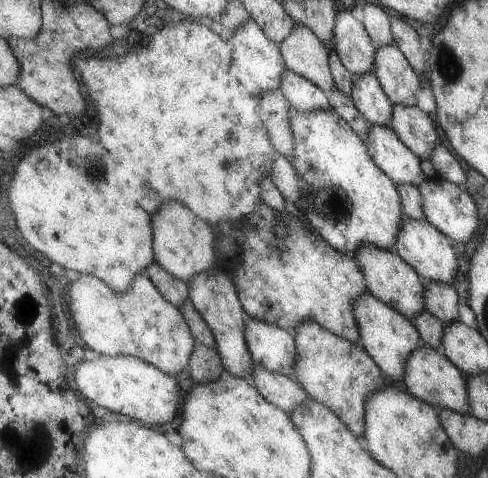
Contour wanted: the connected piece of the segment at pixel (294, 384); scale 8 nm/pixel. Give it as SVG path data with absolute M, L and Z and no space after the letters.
M254 364L250 380L268 401L288 414L292 414L308 398L300 383L282 373L272 373L260 365Z

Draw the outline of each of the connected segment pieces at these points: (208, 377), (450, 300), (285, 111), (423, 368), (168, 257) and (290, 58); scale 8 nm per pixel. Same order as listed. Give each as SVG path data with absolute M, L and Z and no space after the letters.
M196 342L188 370L194 382L212 382L226 374L220 351L199 342Z
M426 281L426 310L439 318L444 326L459 320L458 293L452 284Z
M280 89L264 91L256 98L276 152L291 162L295 142L289 119L289 100Z
M426 344L418 346L411 352L405 370L406 376L404 376L401 386L412 396L430 403L434 408L445 408L460 414L470 414L471 406L470 400L468 400L466 374L440 350Z
M168 200L168 204L164 204L160 212L156 212L156 228L153 226L153 236L154 262L186 283L196 275L218 266L220 262L219 253L215 250L215 240L218 236L215 230L182 202Z
M296 24L294 31L278 45L288 70L307 78L326 93L334 88L329 46L311 28Z

